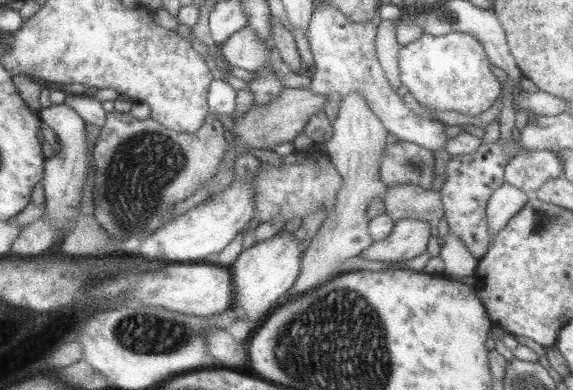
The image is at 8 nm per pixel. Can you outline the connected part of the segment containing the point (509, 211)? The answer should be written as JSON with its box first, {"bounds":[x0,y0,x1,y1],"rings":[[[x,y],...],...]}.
{"bounds":[487,182,530,239],"rings":[[[504,182],[491,195],[487,206],[490,239],[526,206],[530,195],[524,189]]]}

